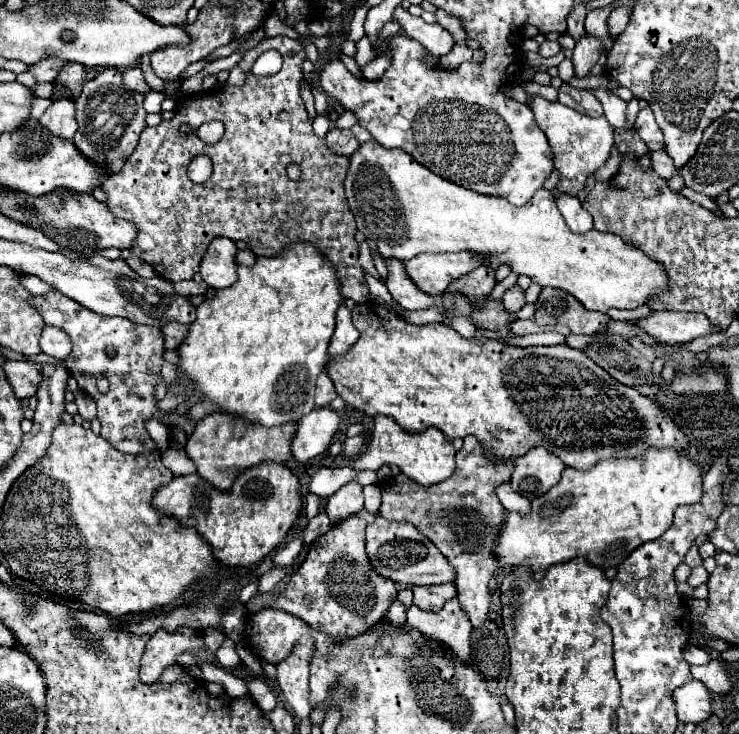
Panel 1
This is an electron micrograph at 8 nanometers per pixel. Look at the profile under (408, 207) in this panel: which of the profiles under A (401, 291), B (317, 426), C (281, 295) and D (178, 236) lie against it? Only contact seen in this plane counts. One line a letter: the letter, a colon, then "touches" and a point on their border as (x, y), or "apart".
A: touches (395, 259)
B: apart
C: apart
D: touches (346, 196)

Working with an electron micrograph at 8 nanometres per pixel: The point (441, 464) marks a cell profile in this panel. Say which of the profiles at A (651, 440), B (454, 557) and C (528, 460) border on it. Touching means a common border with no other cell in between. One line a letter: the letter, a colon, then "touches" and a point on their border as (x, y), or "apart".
A: touches (413, 432)
B: touches (435, 483)
C: apart

